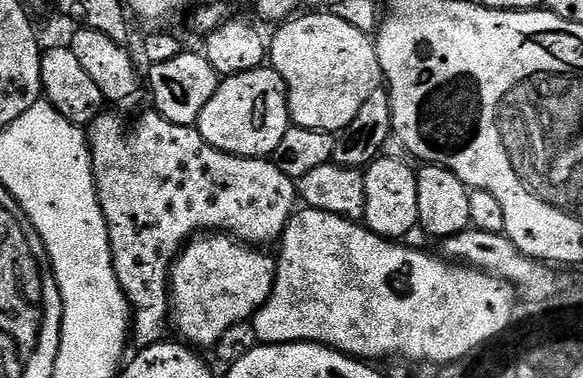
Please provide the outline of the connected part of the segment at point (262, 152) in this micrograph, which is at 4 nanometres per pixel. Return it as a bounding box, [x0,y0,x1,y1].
[198,65,289,159]

